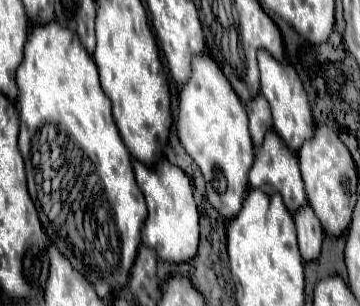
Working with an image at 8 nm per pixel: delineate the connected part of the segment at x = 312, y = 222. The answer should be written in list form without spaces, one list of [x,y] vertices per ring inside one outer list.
[[[306,204],[294,214],[294,224],[296,224],[296,234],[298,234],[298,246],[300,254],[306,262],[312,262],[318,258],[322,240],[324,240],[324,230],[320,226],[320,220],[316,218],[314,210]]]

